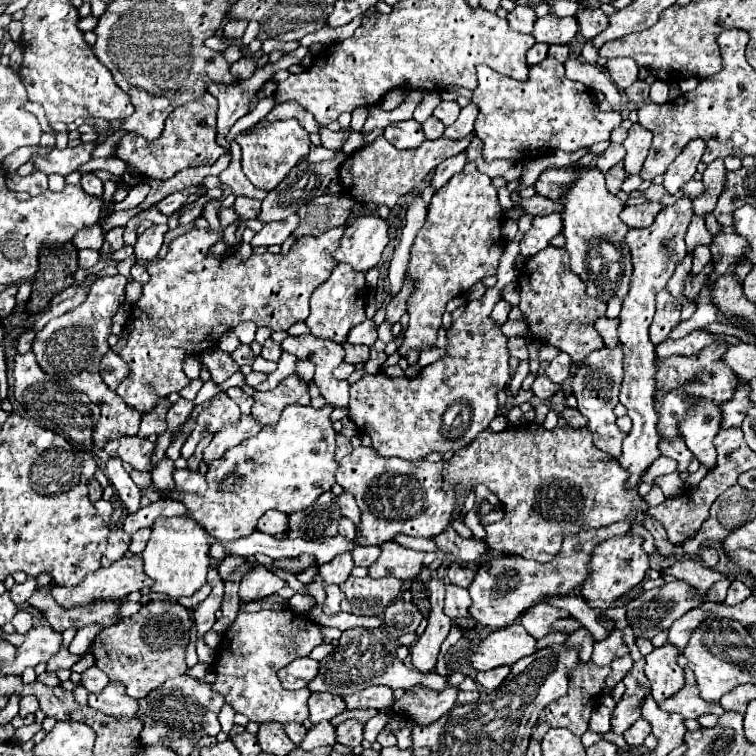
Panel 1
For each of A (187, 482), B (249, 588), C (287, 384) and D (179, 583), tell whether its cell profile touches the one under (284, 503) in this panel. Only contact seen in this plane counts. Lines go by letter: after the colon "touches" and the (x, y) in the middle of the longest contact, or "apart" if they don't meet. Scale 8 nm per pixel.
A: touches (194, 494)
B: apart
C: touches (283, 410)
D: touches (198, 523)

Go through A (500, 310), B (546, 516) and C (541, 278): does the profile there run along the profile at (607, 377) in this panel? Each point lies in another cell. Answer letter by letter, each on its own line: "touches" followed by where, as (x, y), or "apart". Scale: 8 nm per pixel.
A: apart
B: touches (598, 447)
C: touches (587, 356)

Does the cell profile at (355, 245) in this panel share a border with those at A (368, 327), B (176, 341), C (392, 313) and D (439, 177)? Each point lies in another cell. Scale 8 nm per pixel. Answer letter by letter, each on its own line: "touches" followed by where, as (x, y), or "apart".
A: apart
B: touches (338, 245)
C: apart
D: apart

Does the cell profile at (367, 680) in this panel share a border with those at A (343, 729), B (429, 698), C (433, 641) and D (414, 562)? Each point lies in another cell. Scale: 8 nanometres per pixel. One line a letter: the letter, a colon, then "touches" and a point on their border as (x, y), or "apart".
A: apart
B: touches (427, 687)
C: touches (418, 670)
D: apart

